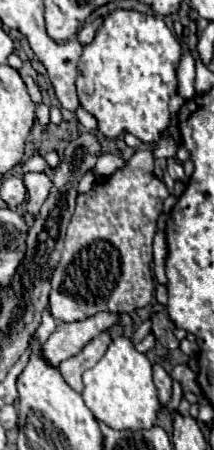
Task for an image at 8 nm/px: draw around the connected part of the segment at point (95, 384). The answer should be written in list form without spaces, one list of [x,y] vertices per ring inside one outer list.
[[[124,336],[114,338],[100,362],[84,372],[82,398],[96,420],[116,430],[152,428],[160,410],[156,386],[152,382],[152,362],[146,358],[146,354],[134,348],[130,338]]]

